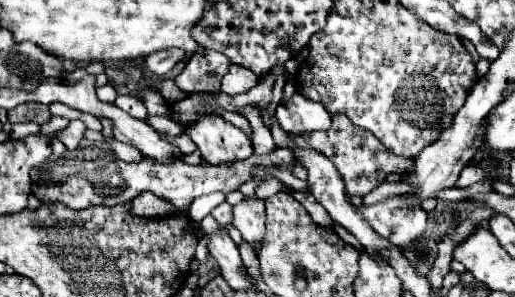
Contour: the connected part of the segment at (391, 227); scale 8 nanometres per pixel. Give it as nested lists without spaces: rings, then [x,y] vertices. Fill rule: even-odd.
[[[404,197],[384,199],[370,207],[360,205],[360,213],[372,229],[392,245],[408,245],[410,241],[416,241],[416,237],[422,237],[426,229],[424,209],[420,205],[408,209]]]

